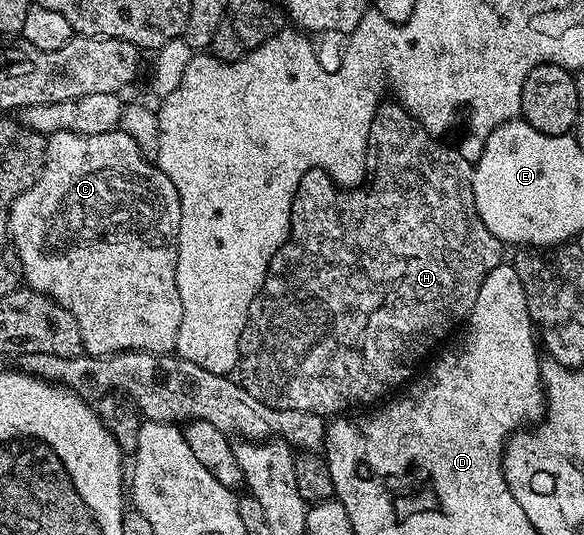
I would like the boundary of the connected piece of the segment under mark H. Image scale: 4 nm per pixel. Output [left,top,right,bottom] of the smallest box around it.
[238,100,502,416]

